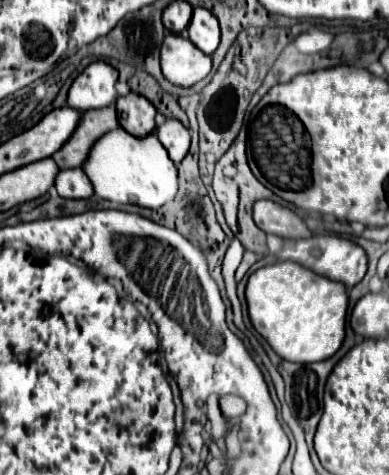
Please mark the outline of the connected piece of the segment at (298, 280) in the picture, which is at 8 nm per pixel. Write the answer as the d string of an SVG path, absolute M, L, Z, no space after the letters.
M276 262L258 268L248 278L246 302L252 326L284 360L310 364L326 360L342 346L348 296L346 286L336 280L320 276L296 262Z

